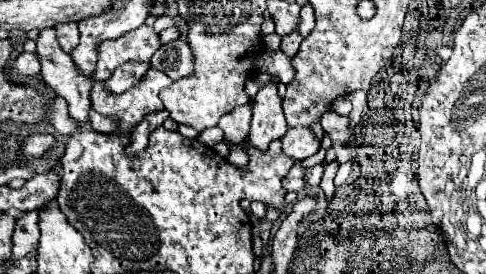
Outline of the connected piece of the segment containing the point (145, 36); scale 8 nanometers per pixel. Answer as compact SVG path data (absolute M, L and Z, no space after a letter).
M147 24L133 32L127 32L125 36L119 36L117 40L101 42L95 74L91 78L107 80L113 74L113 70L125 64L127 60L149 62L159 46L159 34L153 32L153 28L149 28Z

